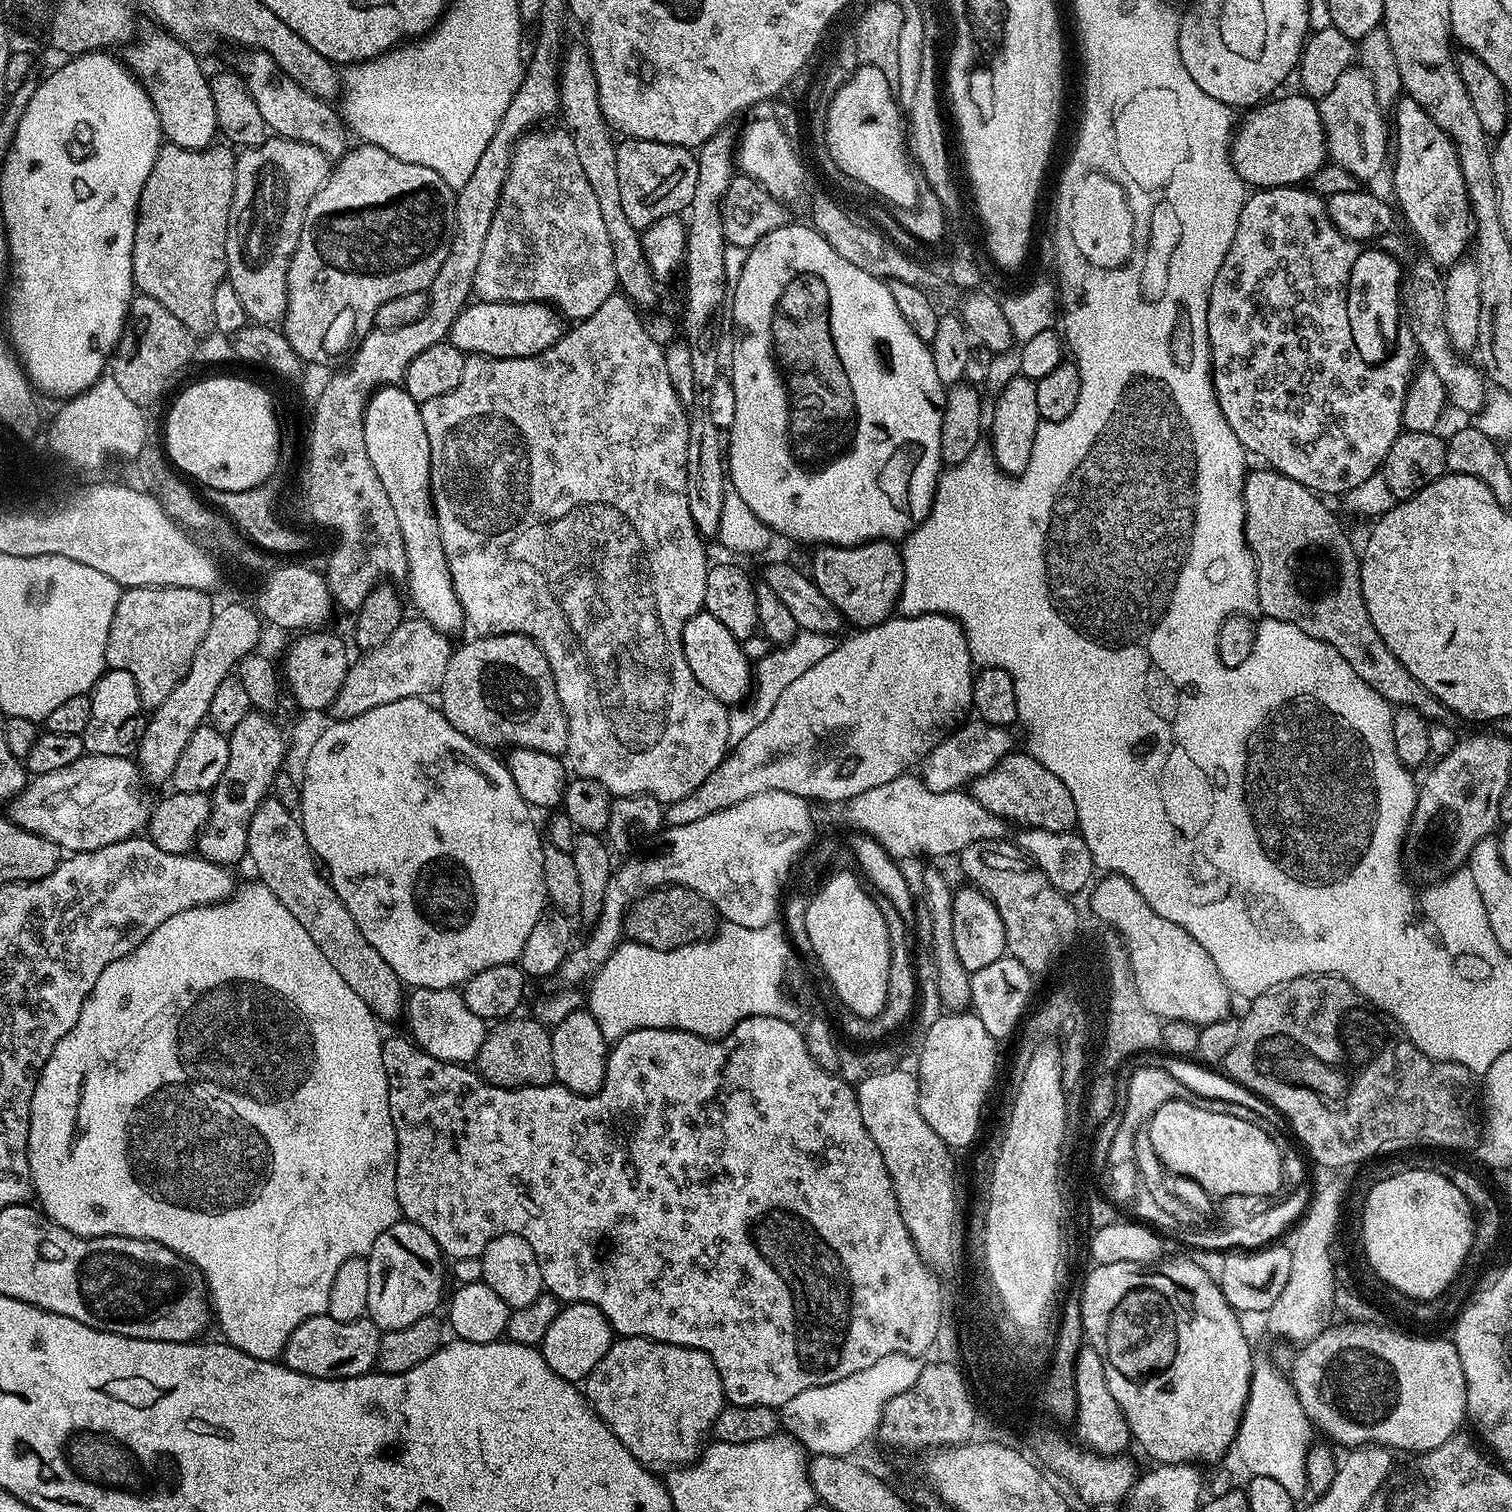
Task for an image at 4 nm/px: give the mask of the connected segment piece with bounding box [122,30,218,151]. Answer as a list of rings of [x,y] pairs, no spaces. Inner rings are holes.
[[[163,30],[152,31],[156,32],[150,33],[144,44],[127,45],[129,48],[122,55],[123,63],[140,81],[150,102],[154,102],[154,110],[160,119],[160,131],[167,143],[196,151],[213,147],[215,140],[212,139],[217,139],[218,129],[212,85],[196,61],[197,53]]]

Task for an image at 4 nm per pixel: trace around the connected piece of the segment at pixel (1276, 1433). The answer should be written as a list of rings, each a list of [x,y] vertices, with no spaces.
[[[1257,1359],[1252,1366],[1248,1401],[1234,1441],[1234,1453],[1244,1463],[1245,1470],[1252,1476],[1274,1478],[1293,1498],[1300,1498],[1308,1488],[1306,1458],[1310,1451],[1310,1430],[1308,1415],[1296,1400],[1291,1379],[1280,1373],[1278,1365]]]

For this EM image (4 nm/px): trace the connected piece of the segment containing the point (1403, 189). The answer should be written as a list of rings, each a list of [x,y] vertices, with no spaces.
[[[1401,98],[1396,101],[1394,111],[1396,165],[1392,168],[1392,188],[1396,191],[1395,203],[1398,208],[1400,203],[1413,234],[1424,243],[1427,259],[1437,266],[1451,266],[1470,248],[1470,205],[1456,144],[1418,102]]]

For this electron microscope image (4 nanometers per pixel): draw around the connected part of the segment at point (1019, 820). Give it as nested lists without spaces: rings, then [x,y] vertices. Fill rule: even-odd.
[[[1013,751],[999,760],[991,770],[972,781],[970,794],[986,810],[1001,816],[1006,822],[1012,820],[1024,828],[1041,828],[1051,832],[1071,832],[1077,827],[1078,814],[1074,810],[1072,791],[1042,762],[1038,762],[1027,751]]]

